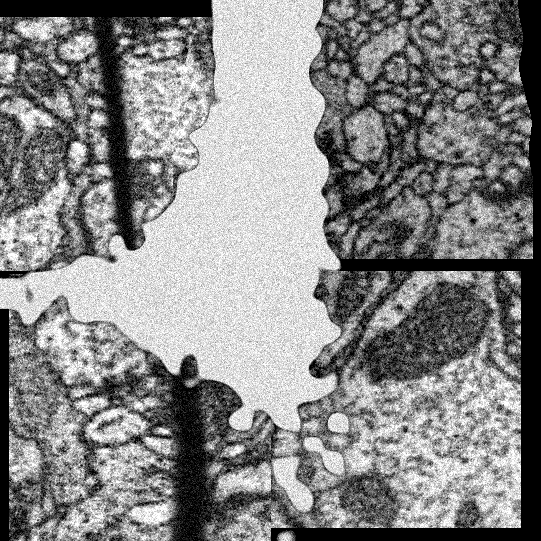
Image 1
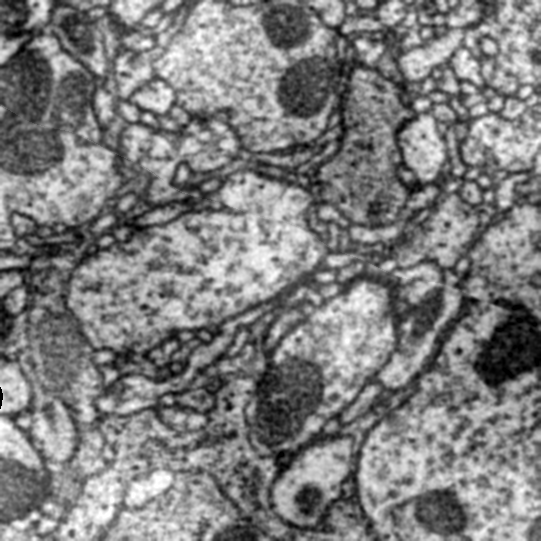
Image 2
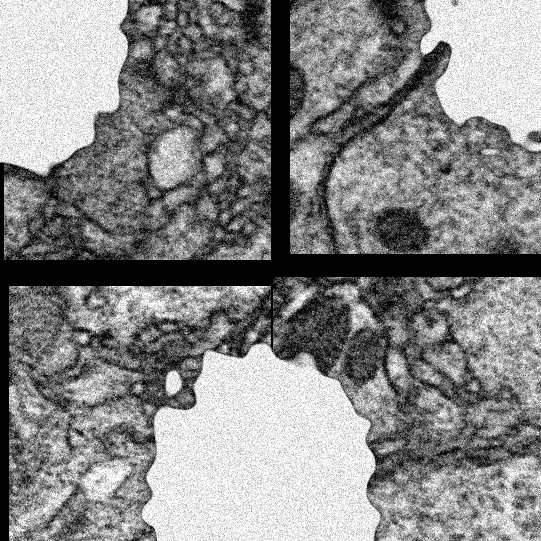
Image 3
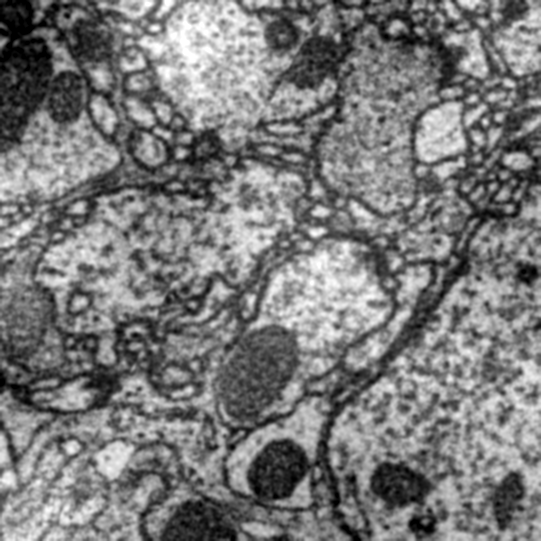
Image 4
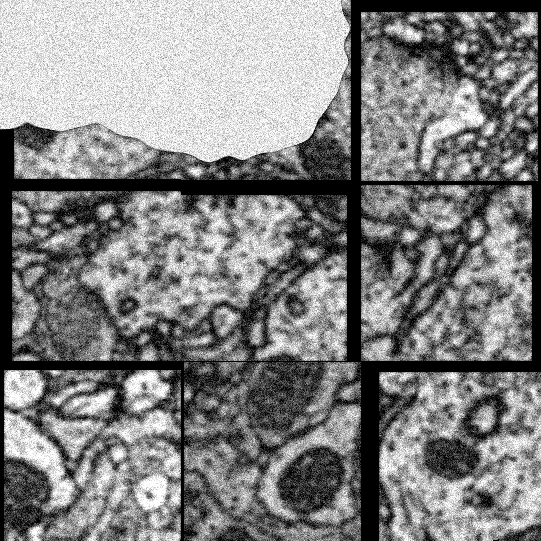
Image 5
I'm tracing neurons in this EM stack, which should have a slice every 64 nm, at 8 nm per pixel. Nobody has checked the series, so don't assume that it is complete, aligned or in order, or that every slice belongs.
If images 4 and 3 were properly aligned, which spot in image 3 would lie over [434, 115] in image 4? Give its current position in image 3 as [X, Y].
[173, 140]

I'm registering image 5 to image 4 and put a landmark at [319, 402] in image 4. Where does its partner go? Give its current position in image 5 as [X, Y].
[351, 409]

